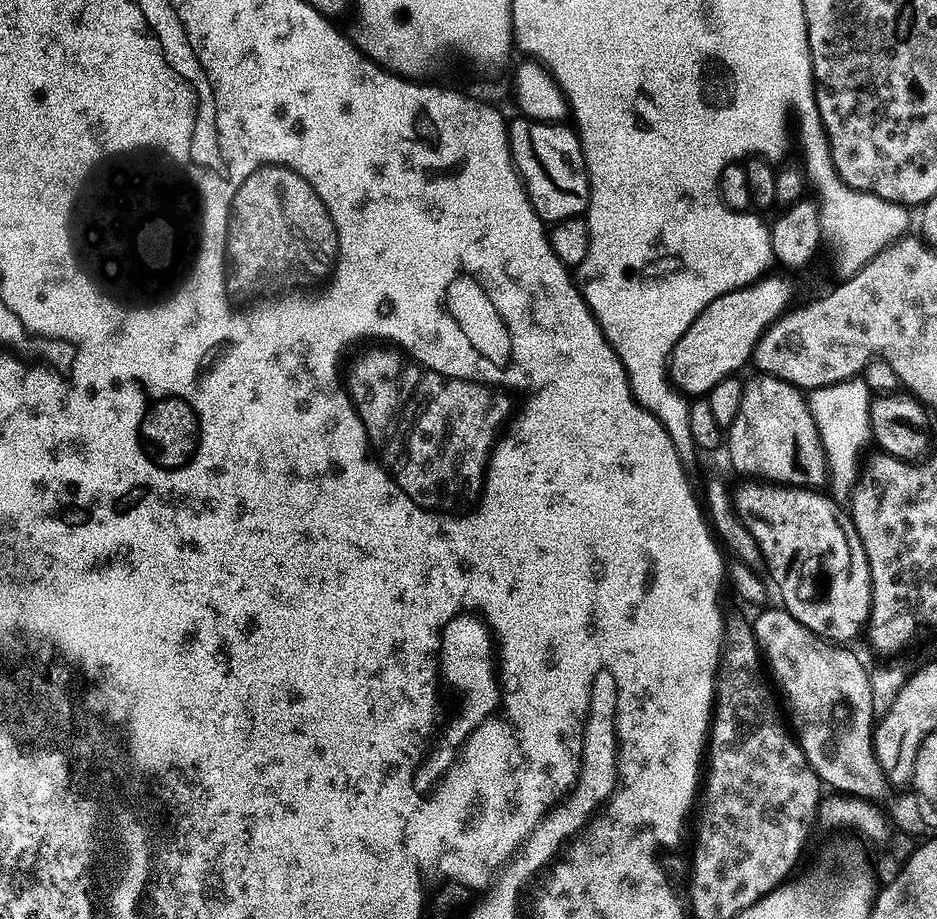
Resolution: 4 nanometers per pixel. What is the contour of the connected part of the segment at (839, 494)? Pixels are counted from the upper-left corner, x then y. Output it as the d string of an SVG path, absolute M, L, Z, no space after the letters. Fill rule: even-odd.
M856 377L846 383L833 384L830 387L815 388L807 397L808 408L818 426L820 441L826 458L826 488L836 503L851 501L862 476L860 450L871 441L871 408L874 394L863 377Z

